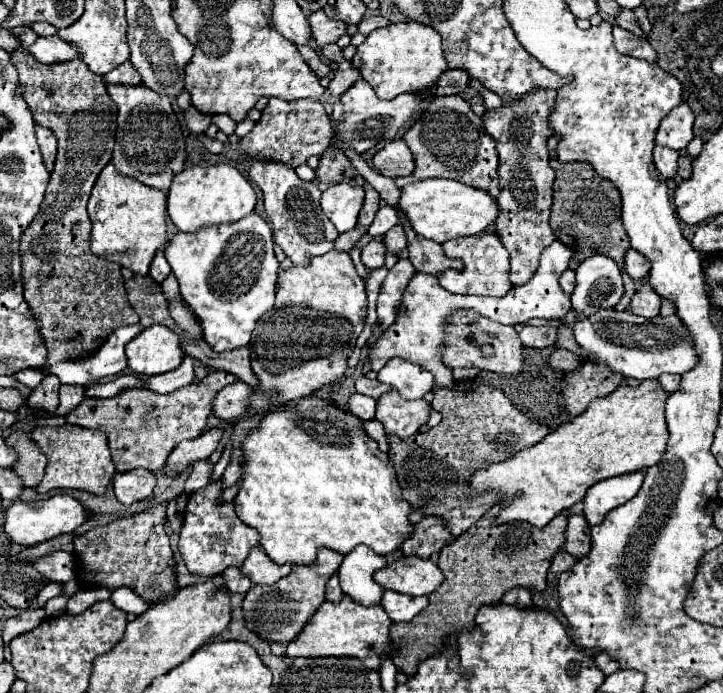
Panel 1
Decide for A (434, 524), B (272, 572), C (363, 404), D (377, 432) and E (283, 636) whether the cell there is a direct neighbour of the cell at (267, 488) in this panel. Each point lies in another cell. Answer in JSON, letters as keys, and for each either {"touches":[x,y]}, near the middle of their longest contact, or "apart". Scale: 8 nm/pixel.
{"A":{"touches":[408,537]},"B":{"touches":[272,559]},"C":{"touches":[353,415]},"D":{"touches":[373,438]},"E":{"touches":[317,554]}}

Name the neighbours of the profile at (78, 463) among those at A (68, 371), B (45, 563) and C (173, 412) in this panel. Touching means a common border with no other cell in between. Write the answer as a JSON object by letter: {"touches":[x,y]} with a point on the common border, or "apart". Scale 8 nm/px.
{"A":"apart","B":"apart","C":{"touches":[106,439]}}

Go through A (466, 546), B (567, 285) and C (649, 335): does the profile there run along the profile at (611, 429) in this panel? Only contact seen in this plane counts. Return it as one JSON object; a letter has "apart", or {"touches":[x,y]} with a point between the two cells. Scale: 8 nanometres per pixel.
{"A":{"touches":[529,522]},"B":"apart","C":{"touches":[648,379]}}

